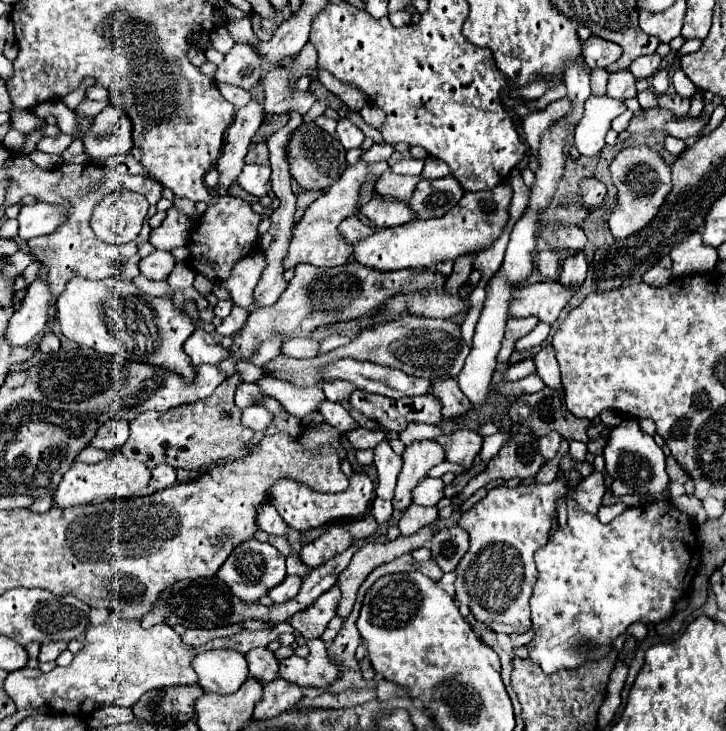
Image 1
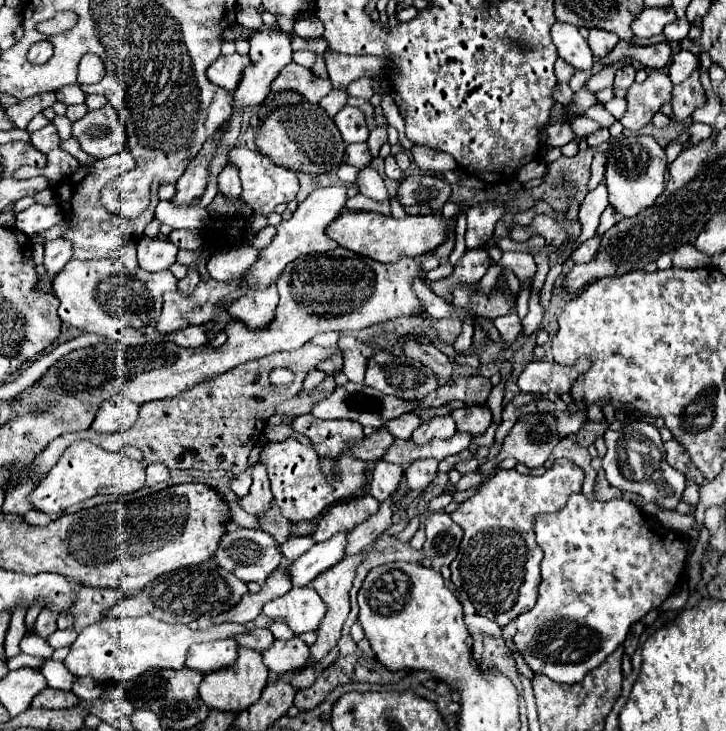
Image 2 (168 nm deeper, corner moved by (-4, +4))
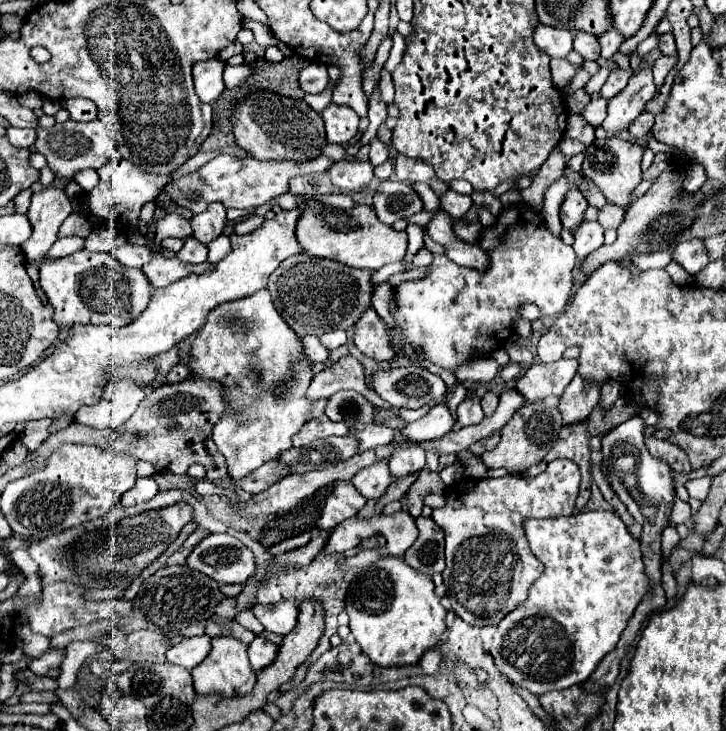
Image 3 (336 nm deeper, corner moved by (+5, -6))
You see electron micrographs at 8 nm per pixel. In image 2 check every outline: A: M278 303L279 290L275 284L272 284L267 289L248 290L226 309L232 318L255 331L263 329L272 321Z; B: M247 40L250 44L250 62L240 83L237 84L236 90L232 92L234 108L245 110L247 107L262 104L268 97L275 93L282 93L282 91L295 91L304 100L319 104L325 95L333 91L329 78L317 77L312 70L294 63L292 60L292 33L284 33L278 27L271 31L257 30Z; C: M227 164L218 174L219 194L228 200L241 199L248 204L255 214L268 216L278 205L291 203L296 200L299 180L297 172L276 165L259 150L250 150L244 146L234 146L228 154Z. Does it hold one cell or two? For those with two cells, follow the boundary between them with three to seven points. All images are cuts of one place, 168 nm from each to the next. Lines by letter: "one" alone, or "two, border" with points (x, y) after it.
A: one
B: two, border (292, 61), (286, 64), (271, 81), (270, 96)
C: two, border (229, 162), (234, 166), (239, 176), (241, 186), (240, 198)

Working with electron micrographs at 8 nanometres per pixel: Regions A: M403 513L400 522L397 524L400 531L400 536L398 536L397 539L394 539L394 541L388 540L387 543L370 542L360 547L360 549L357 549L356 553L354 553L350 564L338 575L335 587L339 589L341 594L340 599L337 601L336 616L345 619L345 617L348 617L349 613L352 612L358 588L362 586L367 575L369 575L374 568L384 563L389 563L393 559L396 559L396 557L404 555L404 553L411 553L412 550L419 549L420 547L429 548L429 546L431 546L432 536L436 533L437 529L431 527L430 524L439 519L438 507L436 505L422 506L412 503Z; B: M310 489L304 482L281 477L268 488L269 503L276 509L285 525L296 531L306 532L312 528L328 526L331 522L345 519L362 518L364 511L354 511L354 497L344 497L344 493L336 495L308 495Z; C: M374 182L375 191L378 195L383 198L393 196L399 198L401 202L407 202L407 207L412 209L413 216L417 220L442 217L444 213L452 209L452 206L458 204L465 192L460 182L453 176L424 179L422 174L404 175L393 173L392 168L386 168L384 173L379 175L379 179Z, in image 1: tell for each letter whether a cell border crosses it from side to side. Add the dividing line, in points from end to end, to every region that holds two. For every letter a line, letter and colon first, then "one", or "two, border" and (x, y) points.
A: two, border (429, 525), (422, 526), (408, 535), (400, 534)
B: one
C: two, border (423, 178), (415, 185), (407, 202)

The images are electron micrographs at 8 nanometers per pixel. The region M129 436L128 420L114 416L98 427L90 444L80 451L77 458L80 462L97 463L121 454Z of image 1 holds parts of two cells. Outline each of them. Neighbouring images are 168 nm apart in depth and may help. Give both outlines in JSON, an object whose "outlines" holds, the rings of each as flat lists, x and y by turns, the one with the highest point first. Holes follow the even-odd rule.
{"outlines":[[[117,415,98,427,95,435,91,437,89,445,103,451,122,451,129,436,128,420]],[[87,445,85,449,82,449,82,451,80,451,77,458,80,462,97,463,103,459,110,458,121,453,121,450,103,451,93,448,92,445]]]}

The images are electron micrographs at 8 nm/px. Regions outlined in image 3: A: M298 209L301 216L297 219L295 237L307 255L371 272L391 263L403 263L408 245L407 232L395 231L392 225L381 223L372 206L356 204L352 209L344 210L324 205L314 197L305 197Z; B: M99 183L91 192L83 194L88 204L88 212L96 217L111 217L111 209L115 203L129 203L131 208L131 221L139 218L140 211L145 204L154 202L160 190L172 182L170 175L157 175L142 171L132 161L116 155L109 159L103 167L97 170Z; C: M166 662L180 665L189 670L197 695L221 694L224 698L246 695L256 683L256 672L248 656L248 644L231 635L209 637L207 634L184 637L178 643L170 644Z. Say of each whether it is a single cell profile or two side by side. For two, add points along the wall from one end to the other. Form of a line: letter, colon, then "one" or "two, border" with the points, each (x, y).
A: one
B: one
C: two, border (212, 638), (210, 640), (210, 651), (190, 672)

